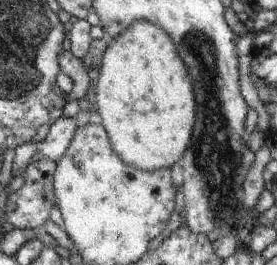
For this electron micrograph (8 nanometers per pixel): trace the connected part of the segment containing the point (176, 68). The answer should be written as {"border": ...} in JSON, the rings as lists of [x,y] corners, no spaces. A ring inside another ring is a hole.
{"border":[[[140,19],[139,21],[131,22],[122,34],[119,34],[113,40],[108,40],[108,46],[102,56],[99,78],[95,84],[95,109],[101,116],[101,124],[106,129],[109,141],[111,142],[113,151],[127,164],[141,171],[155,171],[164,167],[171,168],[175,162],[180,162],[184,151],[190,144],[192,138],[195,116],[196,116],[196,101],[191,78],[189,77],[187,66],[181,60],[177,53],[174,41],[168,36],[168,33],[153,22]]]}

